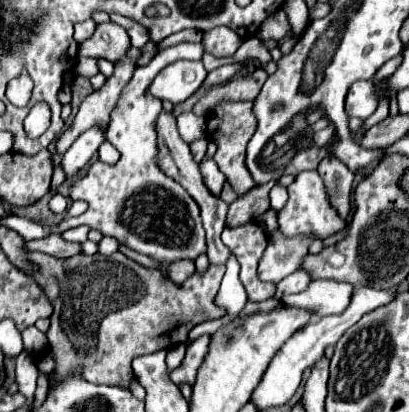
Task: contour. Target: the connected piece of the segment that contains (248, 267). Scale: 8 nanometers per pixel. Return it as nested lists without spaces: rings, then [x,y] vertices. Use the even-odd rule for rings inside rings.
[[[252,221],[242,227],[225,227],[221,239],[229,247],[240,264],[239,278],[250,301],[264,301],[274,295],[274,283],[262,283],[256,275],[258,261],[264,255],[268,239],[262,227]]]

